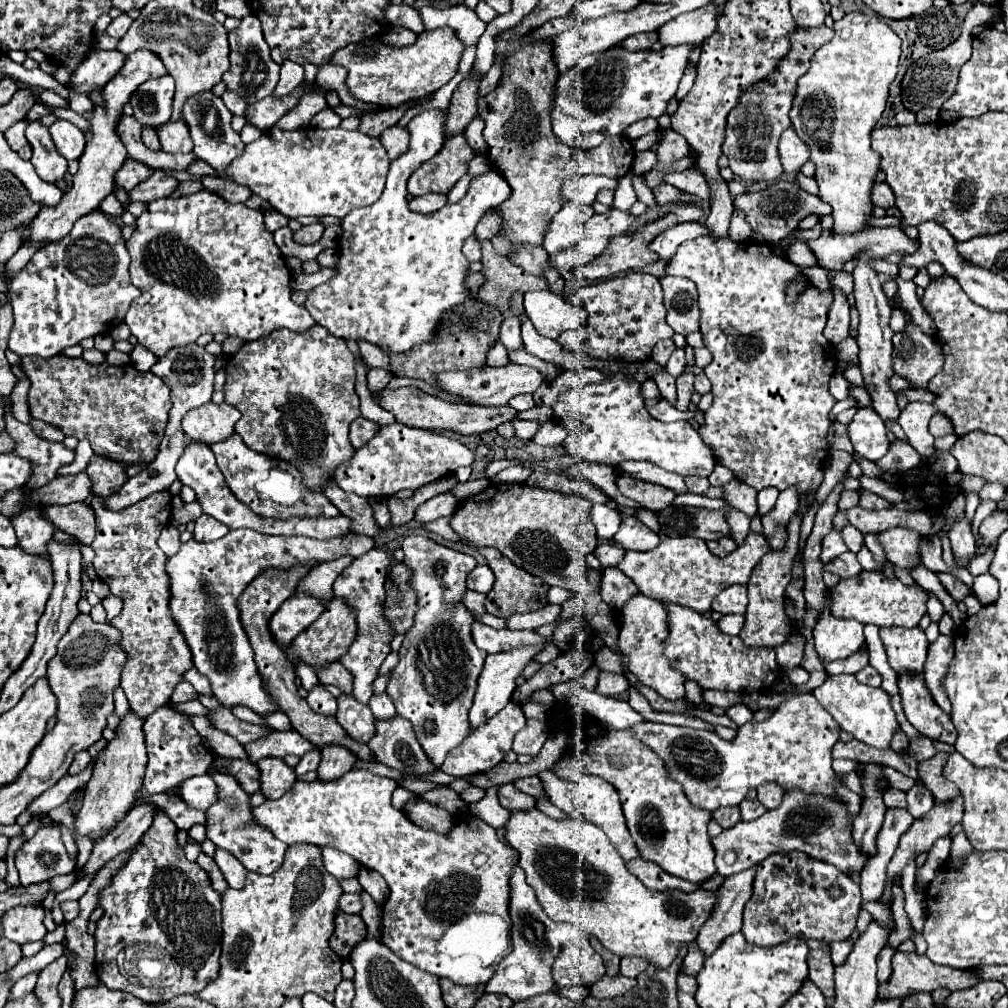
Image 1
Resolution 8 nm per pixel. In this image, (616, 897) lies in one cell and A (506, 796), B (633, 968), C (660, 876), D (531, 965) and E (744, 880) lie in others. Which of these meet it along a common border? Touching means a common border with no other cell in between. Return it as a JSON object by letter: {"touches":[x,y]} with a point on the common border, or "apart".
{"A":{"touches":[522,809]},"B":{"touches":[637,956]},"C":{"touches":[652,889]},"D":{"touches":[539,902]},"E":{"touches":[708,917]}}

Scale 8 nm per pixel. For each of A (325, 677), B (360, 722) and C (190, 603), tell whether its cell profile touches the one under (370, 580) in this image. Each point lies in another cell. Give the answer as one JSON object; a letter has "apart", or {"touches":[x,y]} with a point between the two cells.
{"A":{"touches":[351,675]},"B":{"touches":[358,701]},"C":{"touches":[365,552]}}

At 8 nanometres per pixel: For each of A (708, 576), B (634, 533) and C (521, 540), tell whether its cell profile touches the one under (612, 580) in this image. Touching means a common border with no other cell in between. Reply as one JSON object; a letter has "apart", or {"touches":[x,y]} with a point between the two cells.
{"A":{"touches":[629,578]},"B":"apart","C":{"touches":[606,603]}}

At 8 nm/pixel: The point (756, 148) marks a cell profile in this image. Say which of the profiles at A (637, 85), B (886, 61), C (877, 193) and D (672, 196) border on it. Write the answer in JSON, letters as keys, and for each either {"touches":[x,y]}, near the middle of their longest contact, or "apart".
{"A":"apart","B":{"touches":[803,75]},"C":"apart","D":"apart"}

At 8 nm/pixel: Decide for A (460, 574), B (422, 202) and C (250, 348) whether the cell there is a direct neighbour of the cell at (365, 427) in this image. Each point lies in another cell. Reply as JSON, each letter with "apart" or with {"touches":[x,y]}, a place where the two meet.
{"A":"apart","B":"apart","C":{"touches":[348,432]}}

